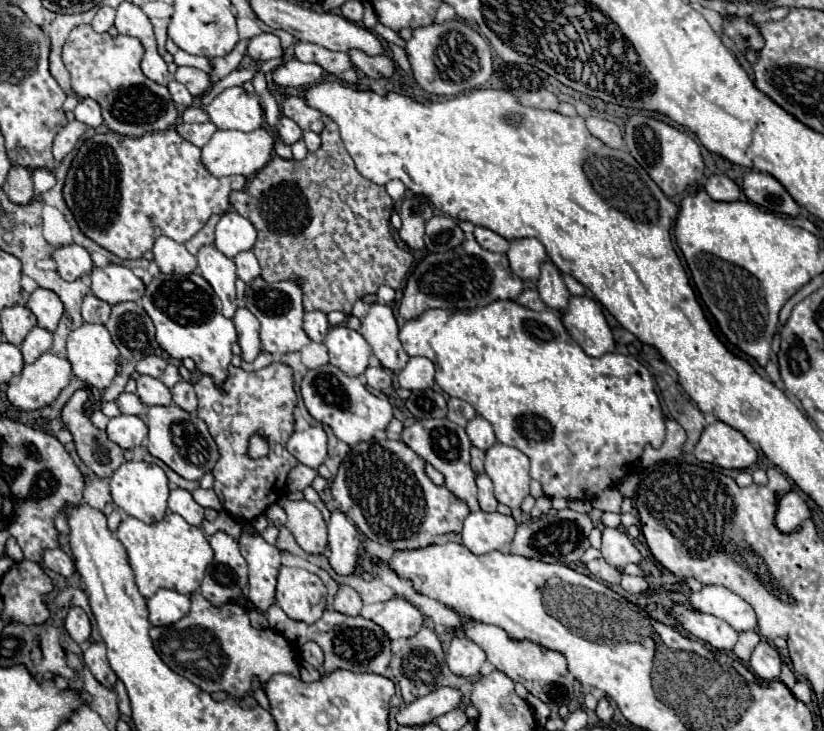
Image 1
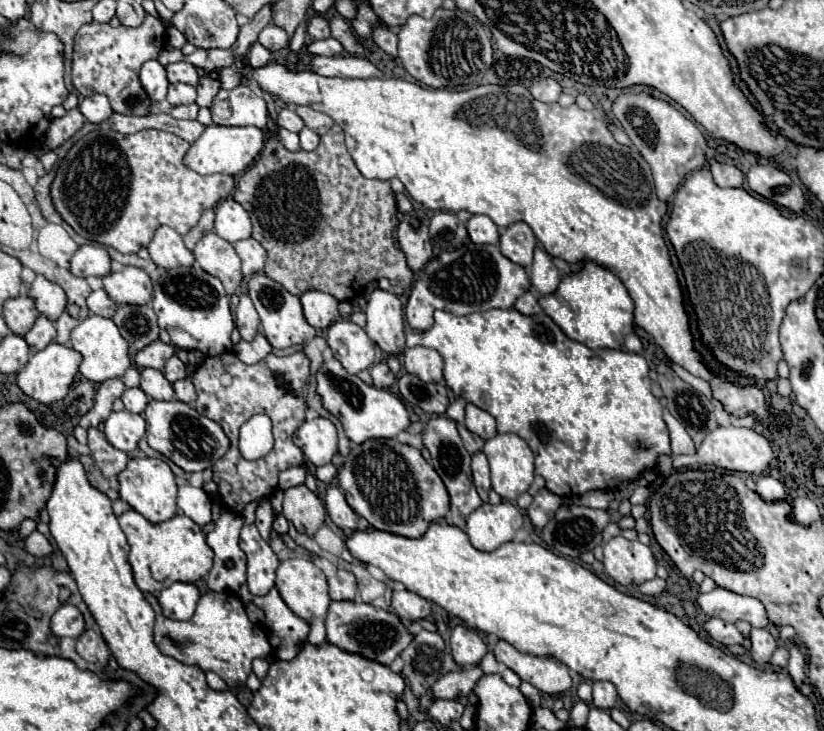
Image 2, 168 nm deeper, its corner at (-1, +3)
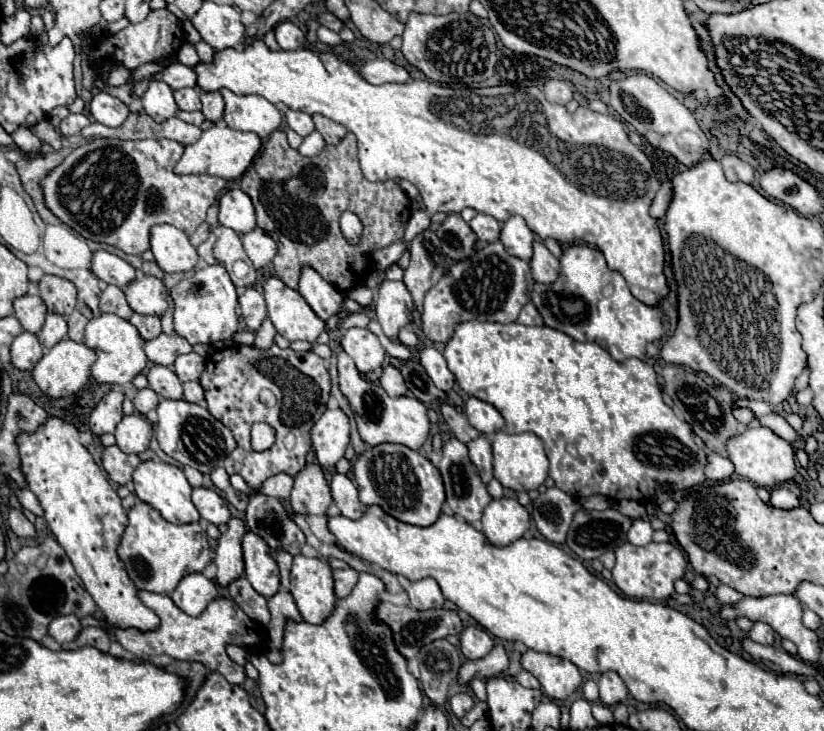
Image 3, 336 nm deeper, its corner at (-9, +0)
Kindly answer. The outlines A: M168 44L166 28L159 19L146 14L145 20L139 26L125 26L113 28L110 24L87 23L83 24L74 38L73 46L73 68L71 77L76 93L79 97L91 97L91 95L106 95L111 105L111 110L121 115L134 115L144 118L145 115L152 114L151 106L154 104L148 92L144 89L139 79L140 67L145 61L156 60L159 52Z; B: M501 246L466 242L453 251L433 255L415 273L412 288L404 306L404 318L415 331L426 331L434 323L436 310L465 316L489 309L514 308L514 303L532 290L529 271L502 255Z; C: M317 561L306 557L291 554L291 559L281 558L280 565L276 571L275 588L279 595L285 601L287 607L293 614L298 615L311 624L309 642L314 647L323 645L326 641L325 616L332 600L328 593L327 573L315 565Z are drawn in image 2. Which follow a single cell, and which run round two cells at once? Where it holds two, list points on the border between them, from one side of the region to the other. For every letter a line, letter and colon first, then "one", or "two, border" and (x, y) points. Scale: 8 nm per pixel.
A: one
B: one
C: one

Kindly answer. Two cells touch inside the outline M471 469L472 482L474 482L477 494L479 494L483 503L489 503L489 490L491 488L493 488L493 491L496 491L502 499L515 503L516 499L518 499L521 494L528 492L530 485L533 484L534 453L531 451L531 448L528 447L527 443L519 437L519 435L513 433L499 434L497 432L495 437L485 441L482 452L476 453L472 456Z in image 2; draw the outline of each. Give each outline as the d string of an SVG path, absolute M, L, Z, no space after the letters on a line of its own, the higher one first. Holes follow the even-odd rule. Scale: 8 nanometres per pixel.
M513 433L499 434L485 441L482 453L486 455L491 473L491 488L502 499L515 503L521 494L528 492L534 480L534 453L527 443Z
M482 452L472 456L471 462L472 482L476 488L477 494L483 503L489 503L489 490L491 489L491 473L489 462Z

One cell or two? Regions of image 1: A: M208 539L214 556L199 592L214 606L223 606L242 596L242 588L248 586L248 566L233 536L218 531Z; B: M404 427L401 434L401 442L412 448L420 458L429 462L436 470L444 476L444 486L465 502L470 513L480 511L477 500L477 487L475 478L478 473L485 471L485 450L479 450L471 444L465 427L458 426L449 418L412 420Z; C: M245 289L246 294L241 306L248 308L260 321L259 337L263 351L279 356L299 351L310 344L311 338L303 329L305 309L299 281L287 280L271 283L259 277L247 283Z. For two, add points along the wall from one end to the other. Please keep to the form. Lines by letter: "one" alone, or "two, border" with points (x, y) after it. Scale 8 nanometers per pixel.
A: one
B: two, border (472, 445), (469, 448), (470, 466), (476, 475)
C: one

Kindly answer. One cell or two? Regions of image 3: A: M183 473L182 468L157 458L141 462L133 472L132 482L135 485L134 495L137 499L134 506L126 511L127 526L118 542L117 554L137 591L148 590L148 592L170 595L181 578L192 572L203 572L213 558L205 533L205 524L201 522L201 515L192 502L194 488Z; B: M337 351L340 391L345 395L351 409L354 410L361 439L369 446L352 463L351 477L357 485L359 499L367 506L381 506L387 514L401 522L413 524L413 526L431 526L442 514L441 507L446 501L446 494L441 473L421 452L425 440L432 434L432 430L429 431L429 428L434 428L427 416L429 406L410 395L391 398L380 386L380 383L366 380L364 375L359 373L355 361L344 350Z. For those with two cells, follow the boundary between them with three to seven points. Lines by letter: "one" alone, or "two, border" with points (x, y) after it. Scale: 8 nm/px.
A: two, border (137, 498), (146, 501), (172, 523), (200, 522)
B: two, border (369, 446), (383, 442), (393, 442), (420, 451)

